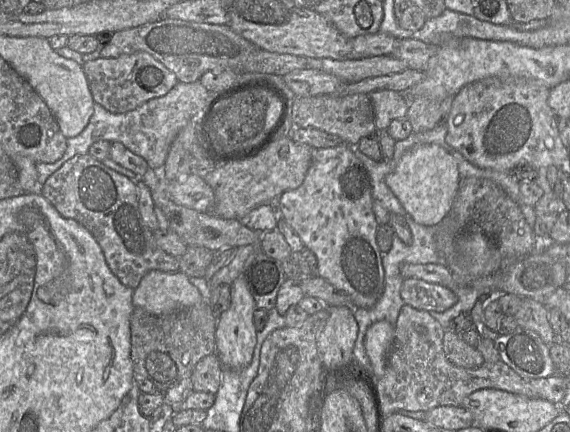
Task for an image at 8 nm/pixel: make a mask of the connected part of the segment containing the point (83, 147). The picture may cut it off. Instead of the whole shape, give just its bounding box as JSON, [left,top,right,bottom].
[36,79,281,191]

